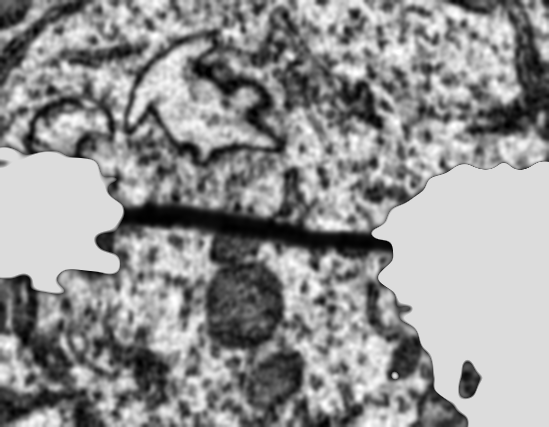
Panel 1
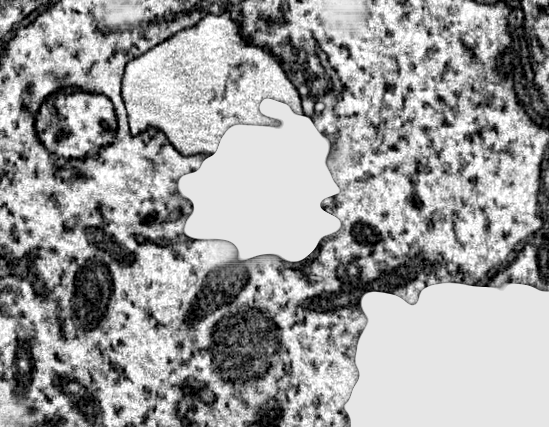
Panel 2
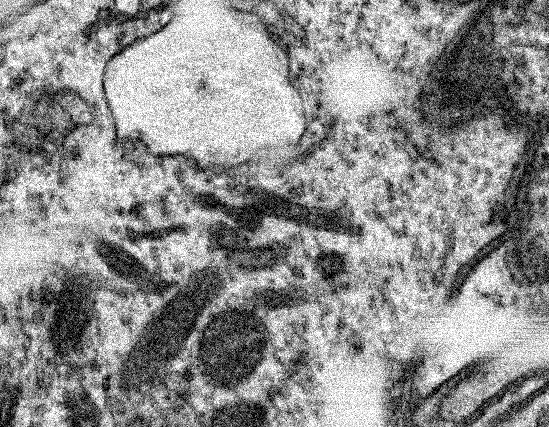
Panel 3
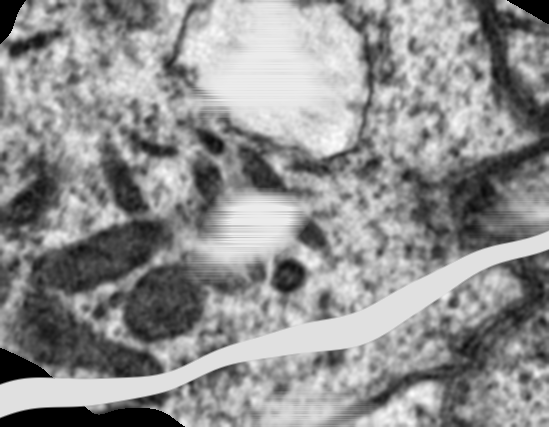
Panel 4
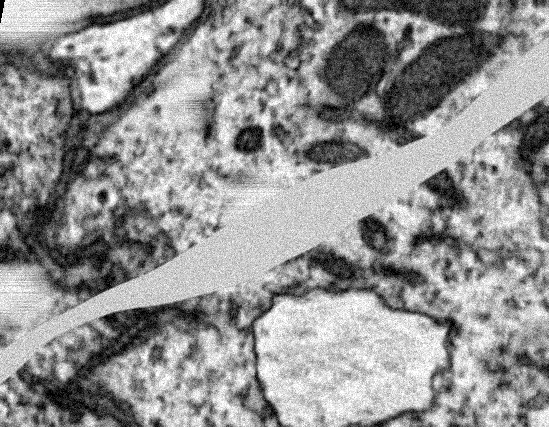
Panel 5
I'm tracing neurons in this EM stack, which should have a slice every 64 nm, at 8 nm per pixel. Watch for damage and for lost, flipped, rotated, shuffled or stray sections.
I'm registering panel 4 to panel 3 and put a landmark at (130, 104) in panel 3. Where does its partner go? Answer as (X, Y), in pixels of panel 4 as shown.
(204, 40)

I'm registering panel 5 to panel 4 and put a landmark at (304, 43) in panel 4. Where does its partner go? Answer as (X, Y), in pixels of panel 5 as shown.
(333, 392)

